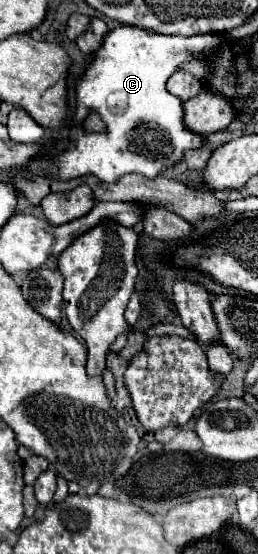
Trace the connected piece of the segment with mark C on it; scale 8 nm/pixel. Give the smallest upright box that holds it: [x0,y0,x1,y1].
[26,26,224,182]

